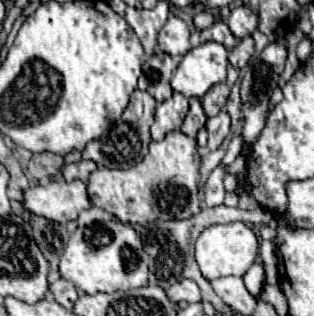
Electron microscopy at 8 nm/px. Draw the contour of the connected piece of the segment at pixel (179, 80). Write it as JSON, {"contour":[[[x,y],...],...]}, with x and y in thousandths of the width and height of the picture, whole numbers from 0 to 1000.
{"contour":[[[640,136],[596,161],[545,250],[545,275],[589,307],[646,307],[685,263],[717,256],[726,206],[726,161],[704,136]]]}

